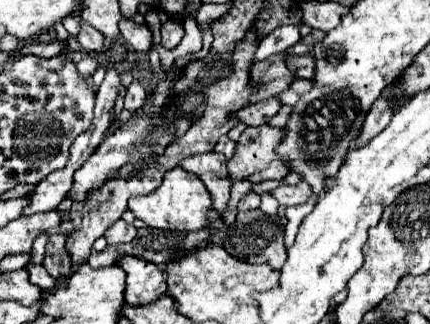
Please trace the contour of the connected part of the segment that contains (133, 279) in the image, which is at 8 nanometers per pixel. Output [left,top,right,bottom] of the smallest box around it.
[118,255,168,307]

